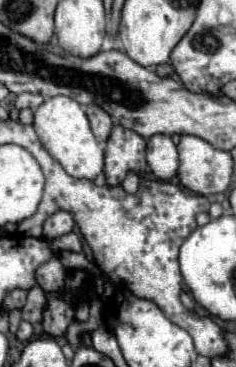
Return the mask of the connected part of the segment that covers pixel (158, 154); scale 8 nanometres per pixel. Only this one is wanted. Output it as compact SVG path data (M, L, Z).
M154 135L148 139L146 159L152 173L162 181L168 181L178 173L178 151L168 135Z

